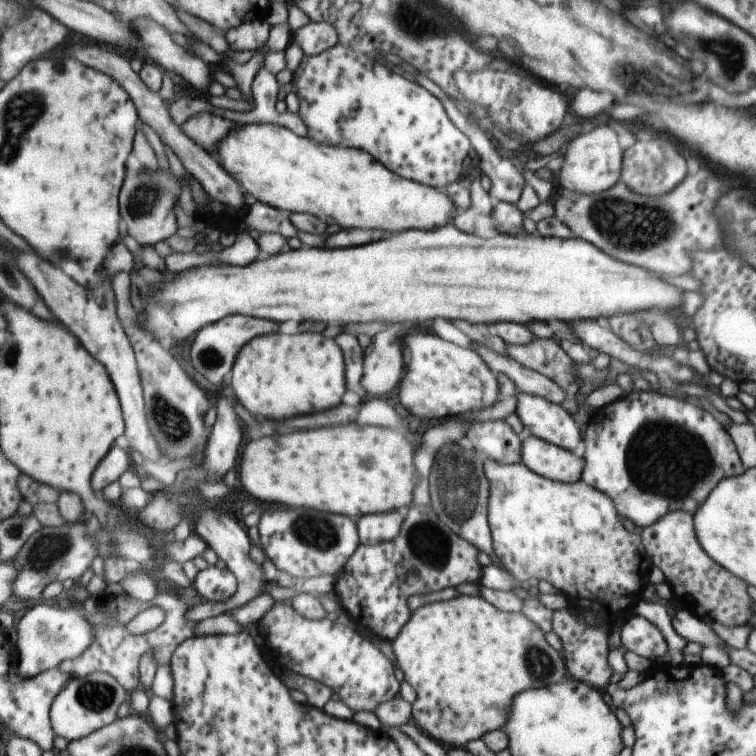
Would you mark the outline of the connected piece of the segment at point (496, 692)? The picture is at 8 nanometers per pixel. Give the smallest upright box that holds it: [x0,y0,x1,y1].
[386,595,565,748]

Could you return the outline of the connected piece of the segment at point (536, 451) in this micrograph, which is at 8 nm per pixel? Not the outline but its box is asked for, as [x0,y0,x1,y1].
[521,436,585,483]

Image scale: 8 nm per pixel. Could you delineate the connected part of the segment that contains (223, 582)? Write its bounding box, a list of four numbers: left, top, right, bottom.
[194,565,237,604]

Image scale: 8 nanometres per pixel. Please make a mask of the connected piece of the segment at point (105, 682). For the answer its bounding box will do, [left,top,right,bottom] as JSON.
[51,670,129,742]

